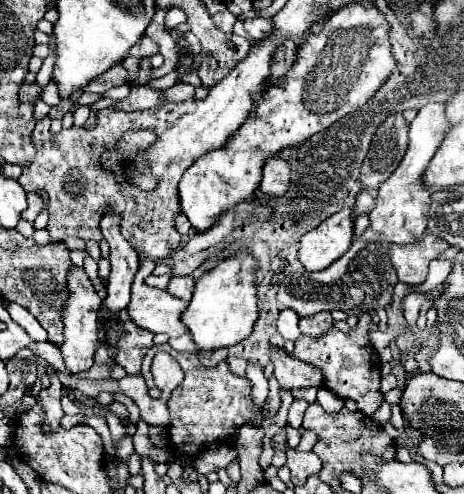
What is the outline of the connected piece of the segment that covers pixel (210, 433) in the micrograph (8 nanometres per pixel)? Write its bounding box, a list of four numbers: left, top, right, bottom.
[142,345,256,459]

